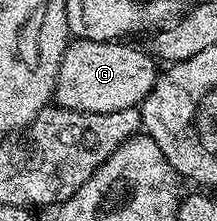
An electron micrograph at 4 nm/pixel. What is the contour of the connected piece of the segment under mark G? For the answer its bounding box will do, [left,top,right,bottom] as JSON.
[56,40,159,113]

